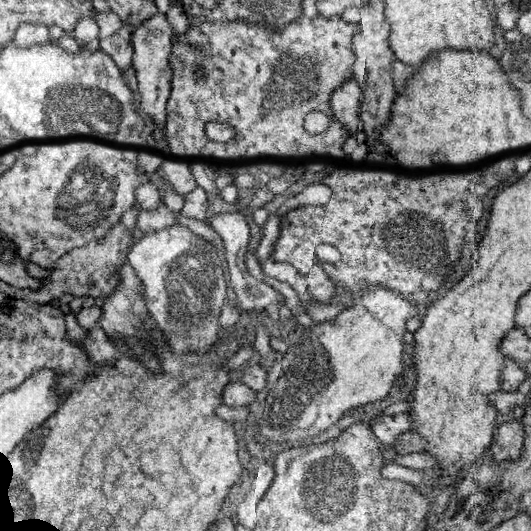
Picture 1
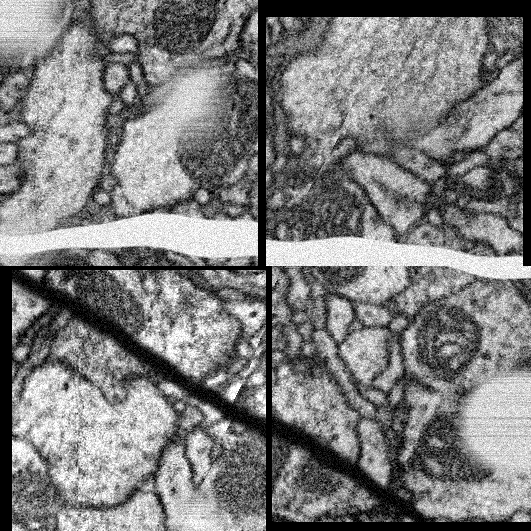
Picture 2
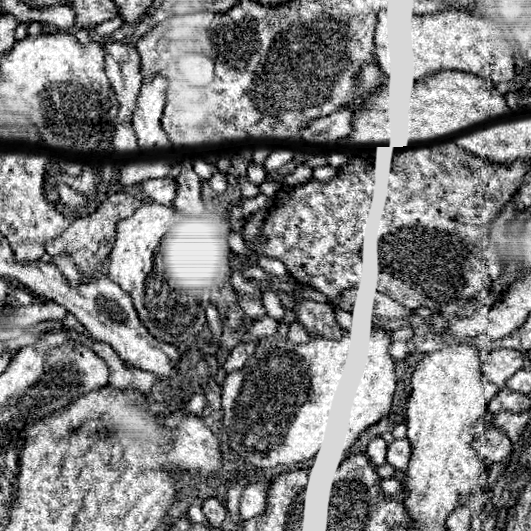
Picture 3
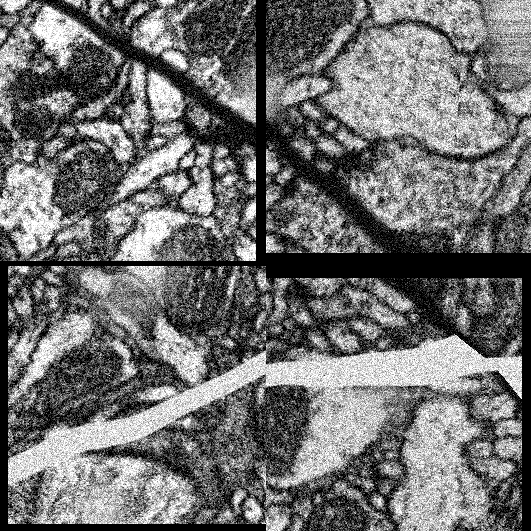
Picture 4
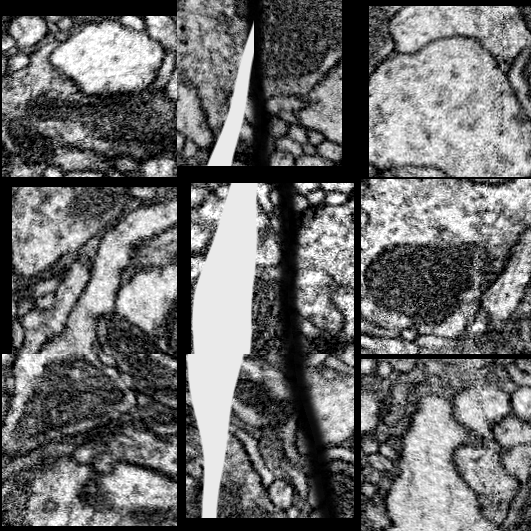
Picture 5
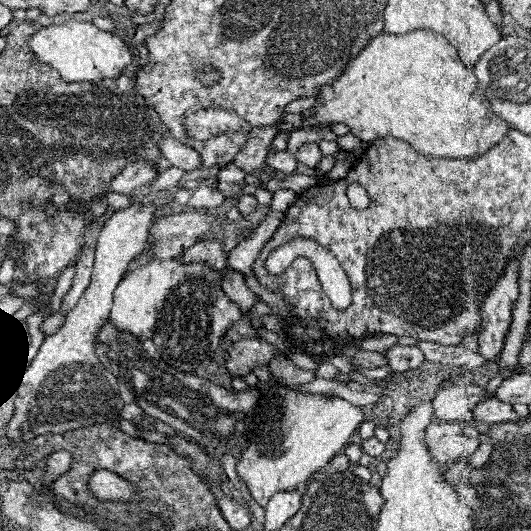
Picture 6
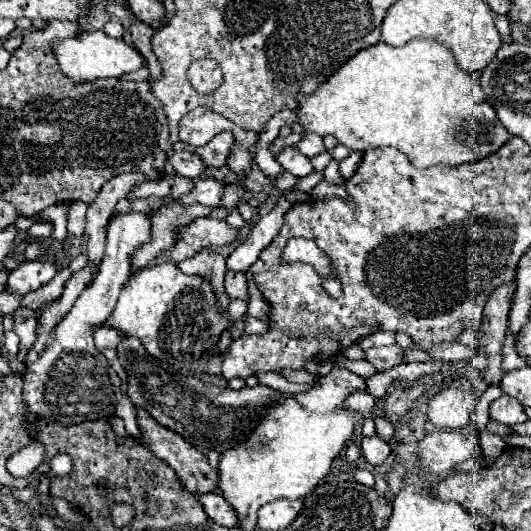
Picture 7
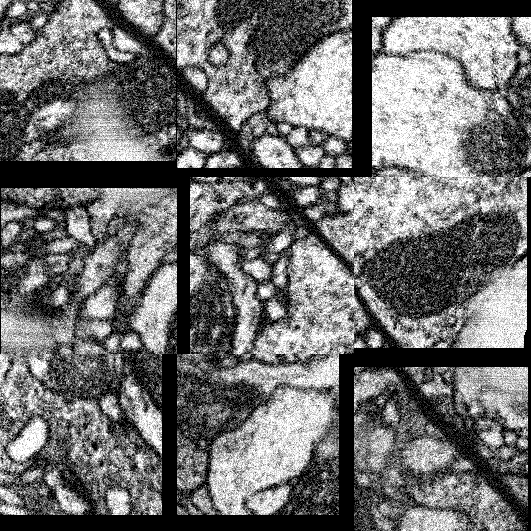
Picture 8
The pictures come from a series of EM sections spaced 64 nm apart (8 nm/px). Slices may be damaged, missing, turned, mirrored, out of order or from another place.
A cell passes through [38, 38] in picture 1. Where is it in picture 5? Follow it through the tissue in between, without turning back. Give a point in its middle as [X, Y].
[29, 29]

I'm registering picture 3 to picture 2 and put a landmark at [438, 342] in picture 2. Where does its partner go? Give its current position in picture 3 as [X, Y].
[82, 172]

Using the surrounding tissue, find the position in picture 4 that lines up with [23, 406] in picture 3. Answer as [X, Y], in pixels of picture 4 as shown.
[46, 398]

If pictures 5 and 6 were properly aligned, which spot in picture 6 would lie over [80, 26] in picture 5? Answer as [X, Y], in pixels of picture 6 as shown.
[45, 15]

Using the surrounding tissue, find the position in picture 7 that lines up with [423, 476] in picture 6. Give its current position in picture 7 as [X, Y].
[431, 487]

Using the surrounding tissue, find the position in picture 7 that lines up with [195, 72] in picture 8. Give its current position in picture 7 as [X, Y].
[209, 66]

